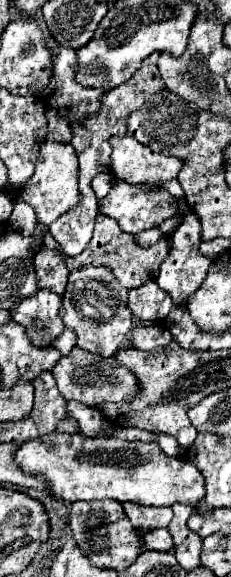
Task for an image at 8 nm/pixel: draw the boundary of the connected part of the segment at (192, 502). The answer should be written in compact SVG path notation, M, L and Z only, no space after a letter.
M52 432L22 444L16 452L18 466L32 476L46 478L52 484L52 496L76 502L76 500L104 500L112 498L116 502L136 502L142 506L172 506L176 502L200 508L204 500L204 476L188 460L178 460L166 456L154 442L126 442L120 438L84 438L82 434L60 434Z

